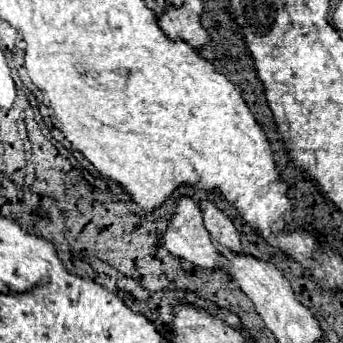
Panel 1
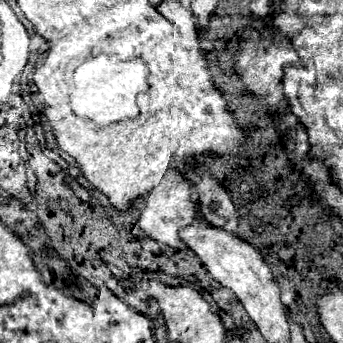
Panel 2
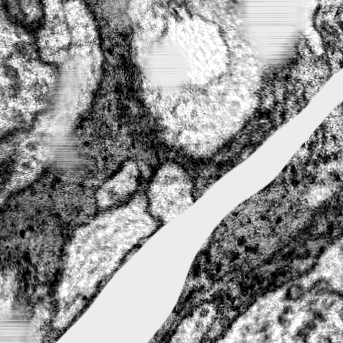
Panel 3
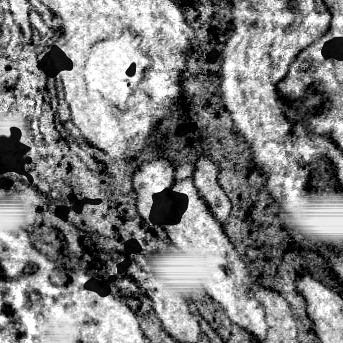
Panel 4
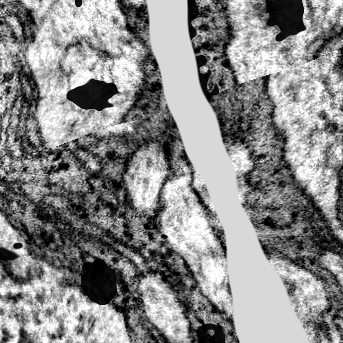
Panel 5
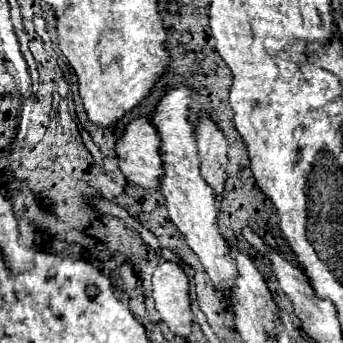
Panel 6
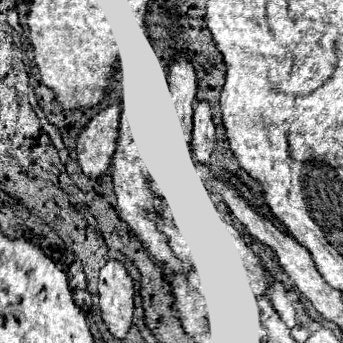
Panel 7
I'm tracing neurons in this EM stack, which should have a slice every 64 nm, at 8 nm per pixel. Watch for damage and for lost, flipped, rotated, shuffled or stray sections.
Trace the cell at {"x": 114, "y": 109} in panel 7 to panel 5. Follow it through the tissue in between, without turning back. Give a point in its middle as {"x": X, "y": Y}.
{"x": 145, "y": 174}

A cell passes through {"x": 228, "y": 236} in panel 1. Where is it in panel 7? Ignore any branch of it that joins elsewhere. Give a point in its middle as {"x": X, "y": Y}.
{"x": 204, "y": 139}

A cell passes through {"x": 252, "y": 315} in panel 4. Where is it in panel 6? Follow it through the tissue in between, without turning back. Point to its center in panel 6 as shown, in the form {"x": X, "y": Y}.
{"x": 191, "y": 203}

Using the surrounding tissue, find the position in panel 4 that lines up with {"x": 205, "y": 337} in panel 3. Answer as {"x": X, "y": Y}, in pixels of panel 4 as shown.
{"x": 150, "y": 314}

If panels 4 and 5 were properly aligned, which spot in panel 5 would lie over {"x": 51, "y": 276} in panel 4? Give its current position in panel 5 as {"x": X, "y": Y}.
{"x": 52, "y": 281}

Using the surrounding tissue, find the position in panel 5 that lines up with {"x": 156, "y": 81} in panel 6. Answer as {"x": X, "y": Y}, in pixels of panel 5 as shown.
{"x": 130, "y": 94}

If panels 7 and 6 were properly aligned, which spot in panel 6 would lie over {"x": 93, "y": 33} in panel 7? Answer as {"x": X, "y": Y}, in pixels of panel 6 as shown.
{"x": 119, "y": 37}

